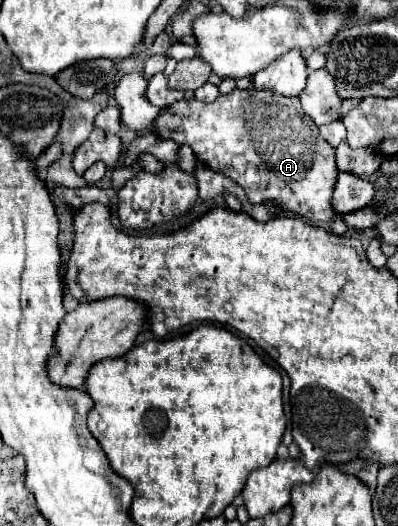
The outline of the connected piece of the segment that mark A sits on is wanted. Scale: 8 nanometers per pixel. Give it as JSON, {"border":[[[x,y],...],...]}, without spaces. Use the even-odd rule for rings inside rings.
{"border":[[[248,88],[248,90],[232,90],[226,96],[218,96],[210,104],[198,102],[196,98],[180,100],[166,106],[166,110],[162,110],[158,118],[152,122],[152,126],[138,134],[140,136],[154,134],[158,138],[170,138],[180,146],[190,144],[200,162],[204,162],[210,170],[220,172],[232,178],[236,184],[240,184],[246,190],[248,200],[252,204],[274,202],[278,208],[282,208],[284,214],[304,216],[306,220],[320,224],[326,224],[336,216],[332,206],[332,192],[338,178],[334,148],[328,142],[324,142],[324,138],[318,134],[318,126],[302,110],[300,100],[296,96],[286,98],[270,94],[266,90]],[[290,102],[296,102],[298,110]]]}

